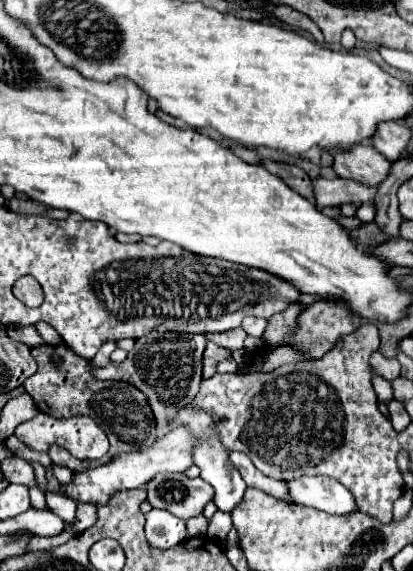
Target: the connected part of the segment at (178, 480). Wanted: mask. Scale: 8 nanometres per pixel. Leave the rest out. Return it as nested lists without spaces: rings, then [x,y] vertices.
[[[158,474],[146,484],[146,492],[152,508],[168,510],[182,520],[200,516],[214,494],[200,476],[188,478],[186,474]]]

